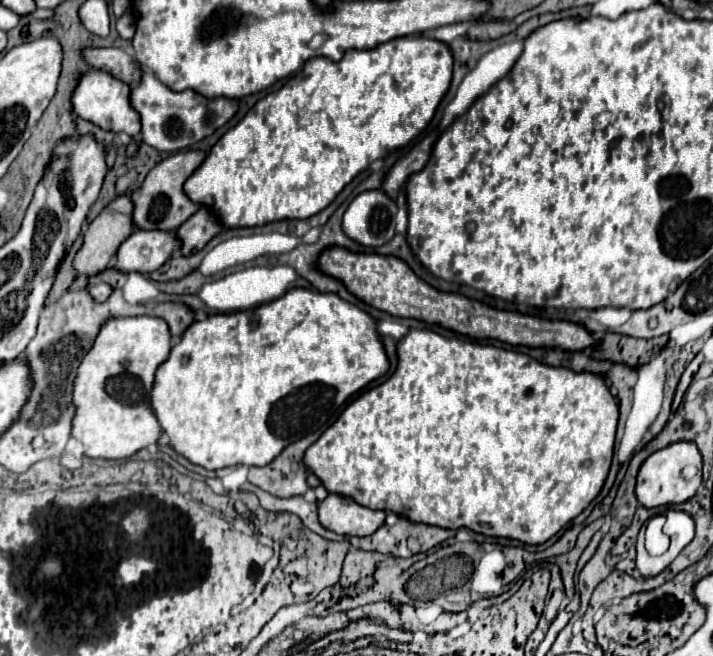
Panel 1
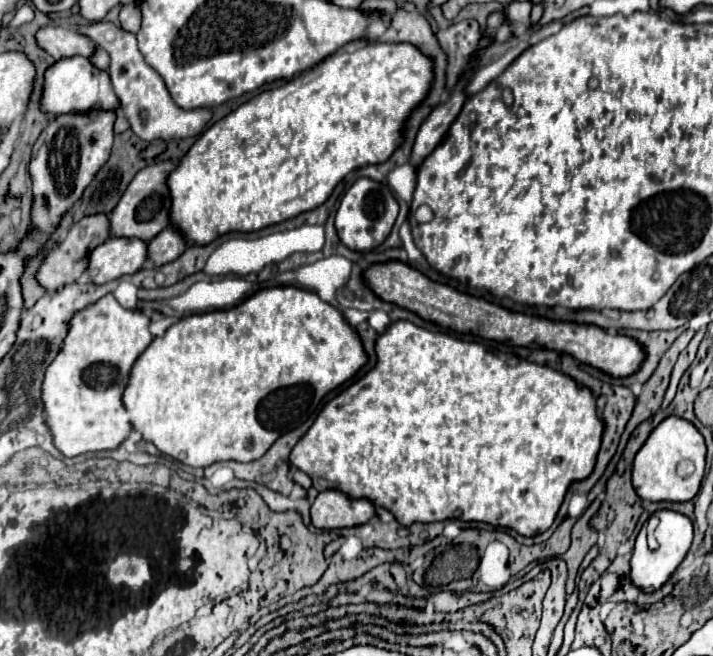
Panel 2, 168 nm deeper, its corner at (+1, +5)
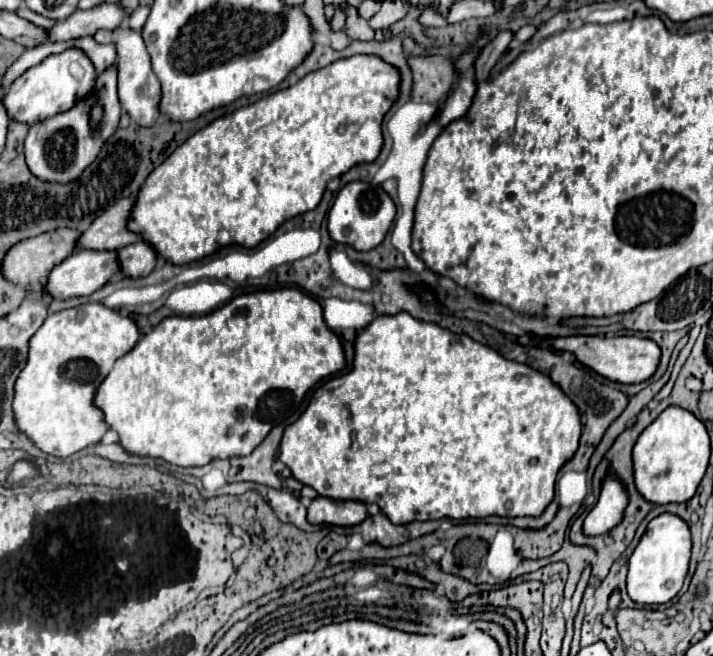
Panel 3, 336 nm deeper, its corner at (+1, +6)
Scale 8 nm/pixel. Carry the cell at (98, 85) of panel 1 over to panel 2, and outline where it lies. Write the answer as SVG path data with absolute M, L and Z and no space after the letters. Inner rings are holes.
M85 57L73 59L59 59L55 61L43 77L43 95L41 95L41 111L49 115L63 115L63 113L87 113L89 109L117 109L119 101L113 93L109 73L91 65Z

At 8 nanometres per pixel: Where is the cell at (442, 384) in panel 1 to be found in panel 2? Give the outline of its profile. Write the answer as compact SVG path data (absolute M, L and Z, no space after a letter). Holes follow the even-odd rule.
M395 321L391 323L375 341L375 353L377 363L373 369L369 369L361 379L353 381L345 391L335 395L317 415L309 431L297 441L293 447L289 461L299 471L307 473L313 481L313 487L317 491L323 489L335 489L349 499L369 499L373 505L385 507L395 515L399 523L405 523L405 527L421 521L421 523L433 523L433 521L445 521L445 519L459 519L459 521L483 521L489 525L509 527L525 537L539 535L547 531L563 503L565 491L573 481L585 479L591 475L595 467L595 457L601 445L603 435L603 423L595 409L595 397L593 393L583 387L579 389L577 383L567 377L565 373L559 373L551 367L529 363L525 359L517 359L515 355L507 353L495 353L485 351L485 345L463 341L457 337L451 337L447 333L433 333L423 327L417 327L409 321Z

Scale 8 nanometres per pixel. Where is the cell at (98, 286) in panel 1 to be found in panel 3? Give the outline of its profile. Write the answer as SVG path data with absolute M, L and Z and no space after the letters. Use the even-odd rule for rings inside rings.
M89 302L77 308L51 314L43 322L41 330L37 330L37 334L33 336L27 366L25 370L21 370L17 378L15 400L13 400L17 428L23 434L27 434L37 448L59 458L67 458L91 444L97 444L109 430L103 410L95 406L97 390L113 370L115 360L119 360L129 350L133 350L139 338L141 338L141 332L137 328L137 322L131 316L121 316L117 310L107 308L101 302Z

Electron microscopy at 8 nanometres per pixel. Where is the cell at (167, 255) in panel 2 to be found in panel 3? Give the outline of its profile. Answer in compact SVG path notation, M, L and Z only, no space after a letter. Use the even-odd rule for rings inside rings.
M141 240L141 242L135 242L133 246L125 246L119 252L119 258L121 258L121 268L127 276L131 278L137 278L137 276L147 276L153 272L159 256L155 252L155 248Z

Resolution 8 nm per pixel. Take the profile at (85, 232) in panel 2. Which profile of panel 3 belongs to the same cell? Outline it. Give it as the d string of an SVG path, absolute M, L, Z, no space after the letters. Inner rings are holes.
M61 228L61 230L53 230L49 234L41 234L37 238L29 238L25 242L19 242L5 256L5 262L3 262L5 278L17 286L27 286L31 290L43 288L49 280L49 272L53 270L53 266L61 264L69 254L73 254L77 250L79 236L81 236L81 232L75 228Z

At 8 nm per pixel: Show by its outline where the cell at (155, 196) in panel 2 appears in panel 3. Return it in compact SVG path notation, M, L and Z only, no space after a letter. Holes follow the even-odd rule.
M135 194L115 202L101 218L97 218L79 238L79 248L91 250L119 250L123 246L135 244L141 240L139 234L127 228L131 220L131 208L135 204Z

